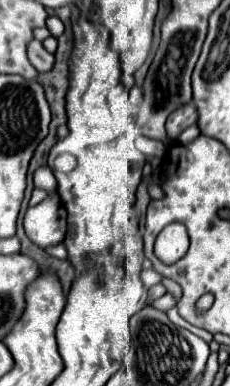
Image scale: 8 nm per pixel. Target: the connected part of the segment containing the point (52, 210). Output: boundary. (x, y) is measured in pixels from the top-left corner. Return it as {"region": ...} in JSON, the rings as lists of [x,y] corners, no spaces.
{"region":[[[45,198],[41,204],[27,210],[23,226],[25,234],[31,242],[35,242],[41,248],[47,248],[51,244],[59,244],[65,238],[65,206],[59,198]]]}

